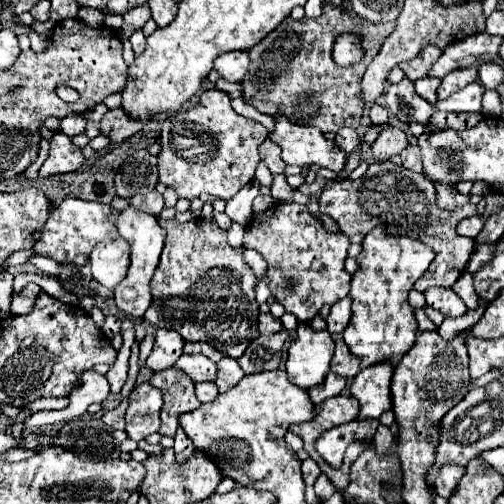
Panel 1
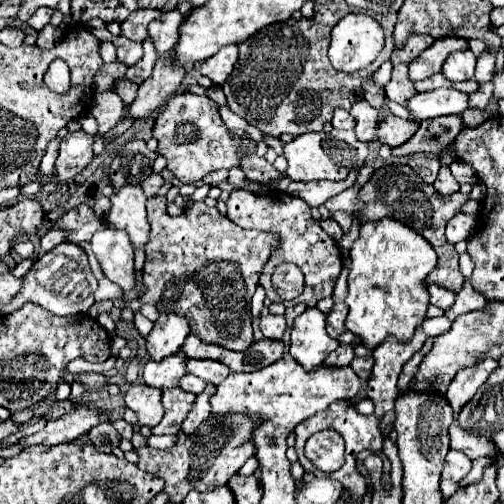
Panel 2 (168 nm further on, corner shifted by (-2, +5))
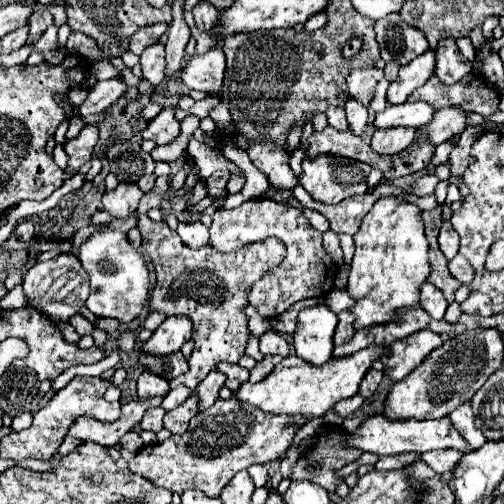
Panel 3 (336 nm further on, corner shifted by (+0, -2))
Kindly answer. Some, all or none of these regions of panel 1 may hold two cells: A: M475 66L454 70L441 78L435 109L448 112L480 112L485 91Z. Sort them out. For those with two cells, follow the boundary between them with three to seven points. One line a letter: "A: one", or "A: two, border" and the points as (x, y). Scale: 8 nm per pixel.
A: two, border (477, 80), (467, 83), (445, 99), (437, 101)

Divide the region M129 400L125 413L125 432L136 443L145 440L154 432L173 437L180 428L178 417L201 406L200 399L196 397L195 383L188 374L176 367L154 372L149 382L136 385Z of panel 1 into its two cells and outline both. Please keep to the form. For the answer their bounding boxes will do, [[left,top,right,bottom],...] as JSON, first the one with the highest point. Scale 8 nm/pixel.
[[149,367,201,437],[125,382,163,442]]

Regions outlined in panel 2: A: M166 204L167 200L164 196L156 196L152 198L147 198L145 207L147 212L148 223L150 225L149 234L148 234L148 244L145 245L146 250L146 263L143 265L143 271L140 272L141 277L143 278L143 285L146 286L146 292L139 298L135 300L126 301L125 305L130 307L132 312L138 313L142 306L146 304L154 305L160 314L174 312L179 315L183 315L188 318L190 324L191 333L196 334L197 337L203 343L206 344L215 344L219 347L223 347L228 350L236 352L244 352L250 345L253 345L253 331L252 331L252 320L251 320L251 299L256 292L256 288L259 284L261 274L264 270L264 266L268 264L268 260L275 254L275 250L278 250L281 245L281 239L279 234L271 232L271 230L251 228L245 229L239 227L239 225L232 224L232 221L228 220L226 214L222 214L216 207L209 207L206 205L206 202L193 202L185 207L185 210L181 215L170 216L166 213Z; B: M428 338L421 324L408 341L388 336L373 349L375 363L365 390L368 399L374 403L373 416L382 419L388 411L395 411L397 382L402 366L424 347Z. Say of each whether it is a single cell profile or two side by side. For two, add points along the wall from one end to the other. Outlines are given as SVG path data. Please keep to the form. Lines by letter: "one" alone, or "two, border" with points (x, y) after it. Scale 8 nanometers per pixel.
A: one
B: one

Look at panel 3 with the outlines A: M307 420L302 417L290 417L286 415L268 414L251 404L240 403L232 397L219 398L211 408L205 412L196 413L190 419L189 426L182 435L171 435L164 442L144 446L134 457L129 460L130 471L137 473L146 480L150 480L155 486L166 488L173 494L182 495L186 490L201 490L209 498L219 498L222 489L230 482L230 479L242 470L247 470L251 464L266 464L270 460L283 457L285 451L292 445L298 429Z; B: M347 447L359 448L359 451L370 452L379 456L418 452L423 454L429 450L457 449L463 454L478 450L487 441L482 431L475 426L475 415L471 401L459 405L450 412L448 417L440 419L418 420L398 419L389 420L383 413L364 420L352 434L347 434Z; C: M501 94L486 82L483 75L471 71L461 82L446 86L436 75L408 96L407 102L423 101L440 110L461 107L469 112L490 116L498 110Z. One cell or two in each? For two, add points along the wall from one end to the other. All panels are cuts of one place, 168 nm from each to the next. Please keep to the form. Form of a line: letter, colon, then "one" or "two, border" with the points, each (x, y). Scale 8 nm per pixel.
A: one
B: two, border (448, 417), (453, 427), (466, 440), (471, 450)
C: one

